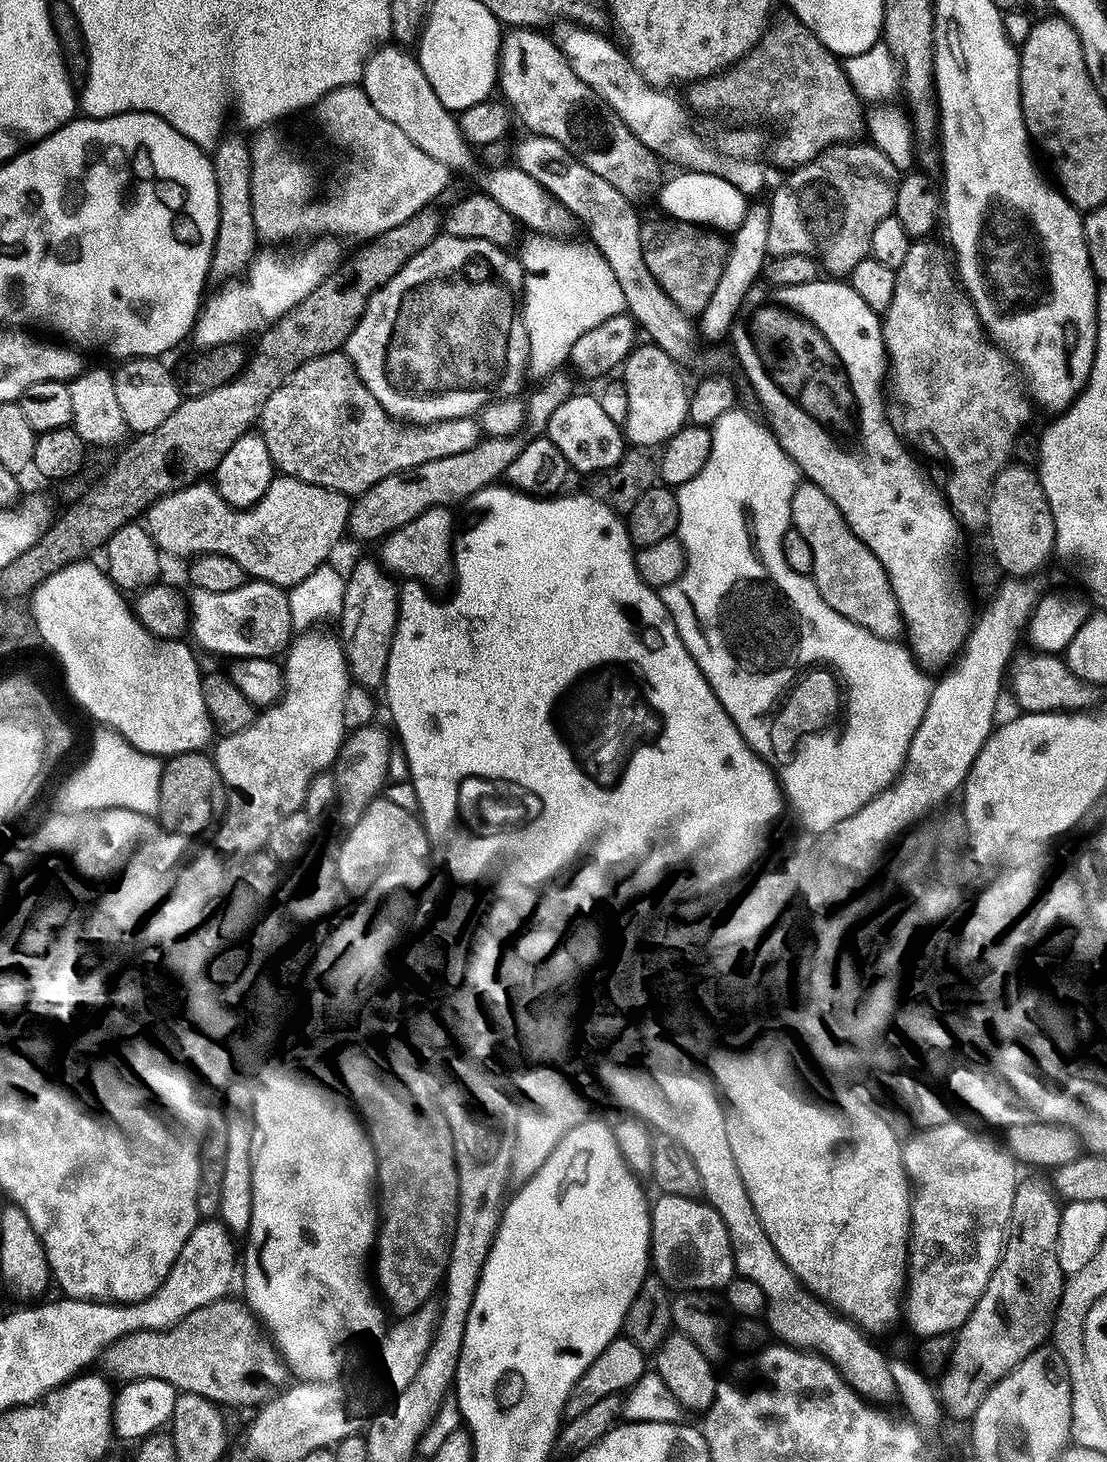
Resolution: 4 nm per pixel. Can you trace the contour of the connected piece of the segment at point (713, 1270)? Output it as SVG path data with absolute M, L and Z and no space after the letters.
M663 1194L657 1195L657 1197L657 1200L655 1201L653 1199L650 1204L650 1223L652 1225L652 1234L650 1237L650 1264L654 1269L654 1272L657 1272L657 1274L661 1276L659 1279L663 1281L663 1283L667 1285L669 1289L674 1288L672 1290L691 1290L698 1293L712 1294L714 1293L712 1291L714 1291L715 1288L717 1288L717 1290L727 1288L728 1283L734 1279L737 1273L735 1270L735 1262L732 1261L732 1247L730 1246L730 1238L728 1237L726 1226L722 1222L722 1218L718 1218L716 1211L700 1198L693 1198L691 1196L665 1196Z

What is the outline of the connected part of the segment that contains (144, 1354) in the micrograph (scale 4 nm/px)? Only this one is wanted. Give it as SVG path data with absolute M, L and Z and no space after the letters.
M232 1299L210 1302L210 1306L194 1310L191 1316L162 1332L135 1332L118 1338L102 1353L103 1375L113 1381L120 1380L119 1382L154 1378L172 1385L180 1392L198 1394L211 1400L216 1406L225 1404L228 1408L255 1409L263 1405L273 1393L285 1387L286 1368L274 1351L273 1345L262 1335L261 1325L257 1317L252 1315L248 1305L239 1299Z

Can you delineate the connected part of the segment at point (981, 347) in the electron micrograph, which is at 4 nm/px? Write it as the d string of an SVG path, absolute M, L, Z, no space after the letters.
M917 239L913 243L906 262L896 269L894 298L882 314L890 384L892 380L890 396L900 407L898 428L903 439L917 453L925 452L930 459L941 460L948 467L946 499L956 519L965 529L983 529L988 522L988 495L992 493L994 478L1009 463L1008 455L1020 431L1032 420L1034 404L1016 365L1004 349L989 340L972 301L958 287L954 264L945 245L932 240Z

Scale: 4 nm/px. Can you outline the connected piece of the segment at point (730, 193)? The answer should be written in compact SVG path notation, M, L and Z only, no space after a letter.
M681 171L681 176L676 176L673 180L665 179L662 187L658 193L658 201L665 208L667 215L674 220L685 220L688 224L695 224L697 226L707 226L709 229L715 230L720 234L732 234L736 228L742 226L743 218L746 217L746 212L750 205L749 197L744 195L742 190L734 185L724 177L715 176L712 173L700 173L693 171Z

